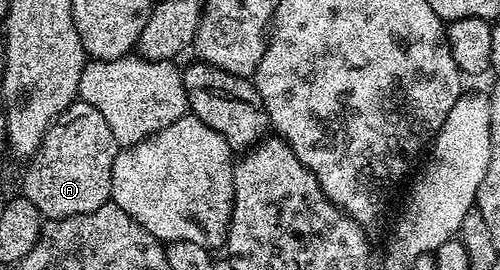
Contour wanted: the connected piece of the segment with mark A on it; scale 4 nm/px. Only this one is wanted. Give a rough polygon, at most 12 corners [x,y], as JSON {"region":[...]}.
{"region":[[76,101],[42,135],[21,194],[46,219],[111,202],[120,144]]}

